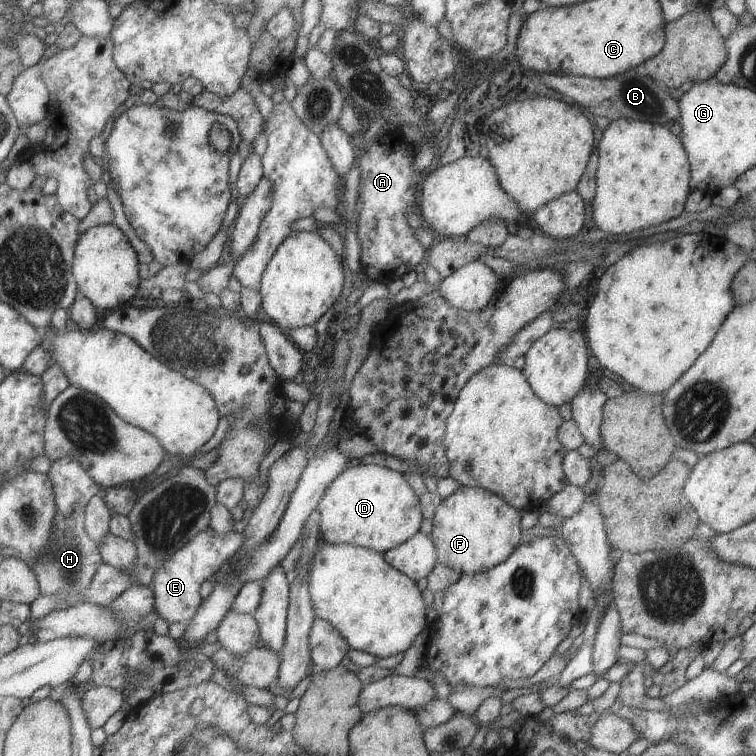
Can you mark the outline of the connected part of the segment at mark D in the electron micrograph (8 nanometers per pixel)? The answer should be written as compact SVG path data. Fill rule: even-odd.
M358 463L342 470L329 483L316 506L320 514L321 541L384 553L411 538L420 530L423 518L418 496L405 480L402 473L379 465Z

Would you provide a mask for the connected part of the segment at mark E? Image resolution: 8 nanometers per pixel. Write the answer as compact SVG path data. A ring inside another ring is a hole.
M210 526L190 538L181 550L177 550L169 560L165 560L157 568L157 572L153 572L150 586L153 588L154 613L167 623L187 623L191 620L201 604L198 592L201 582L211 581L219 566L241 546L243 538L245 538L244 531L215 534Z

